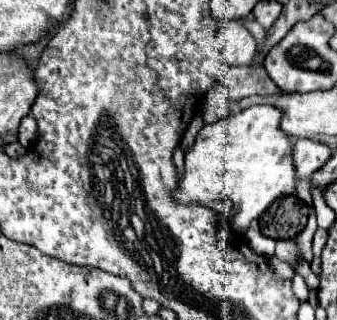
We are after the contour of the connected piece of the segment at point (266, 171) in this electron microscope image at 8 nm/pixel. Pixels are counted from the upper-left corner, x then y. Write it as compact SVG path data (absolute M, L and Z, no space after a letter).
M250 106L228 120L208 124L196 134L194 146L186 152L184 176L178 180L172 198L182 204L206 206L228 198L232 202L230 222L234 232L264 214L264 210L280 196L292 194L296 188L296 172L290 160L292 138L280 132L280 110L274 106Z

